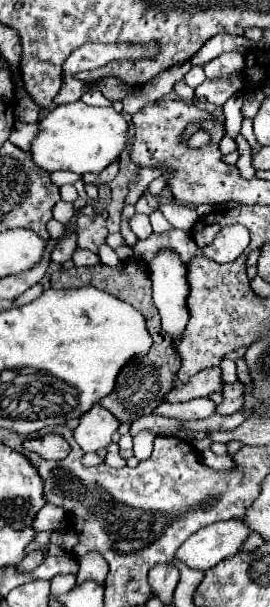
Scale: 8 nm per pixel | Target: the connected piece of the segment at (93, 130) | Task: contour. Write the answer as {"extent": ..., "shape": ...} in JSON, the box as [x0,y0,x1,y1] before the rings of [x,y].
{"extent":[31,101,129,175],"shape":[[[75,101],[75,103],[67,103],[67,105],[57,105],[39,123],[39,135],[37,135],[37,139],[33,141],[33,147],[31,147],[33,161],[41,169],[47,169],[47,171],[63,169],[63,171],[75,171],[77,175],[101,173],[113,161],[117,161],[121,157],[123,149],[127,147],[127,129],[129,129],[127,121],[113,107],[91,107],[91,105],[85,105],[83,101]]]}

